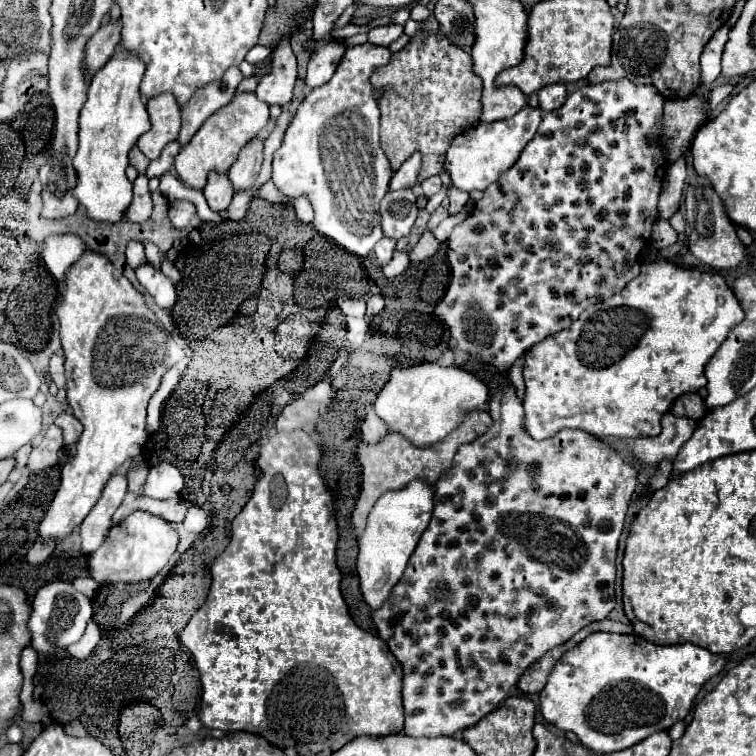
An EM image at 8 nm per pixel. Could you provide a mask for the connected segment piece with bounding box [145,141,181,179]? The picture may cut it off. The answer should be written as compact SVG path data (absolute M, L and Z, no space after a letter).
M173 141L173 143L167 143L165 145L165 149L161 151L161 155L159 155L159 159L155 159L155 161L151 161L149 163L149 167L147 167L147 177L151 179L151 177L161 177L163 173L167 173L169 169L171 169L171 165L173 165L173 159L175 159L175 155L181 151L181 143L179 141Z

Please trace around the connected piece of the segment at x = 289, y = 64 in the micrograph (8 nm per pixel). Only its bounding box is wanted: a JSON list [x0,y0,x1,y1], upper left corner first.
[255,37,297,105]

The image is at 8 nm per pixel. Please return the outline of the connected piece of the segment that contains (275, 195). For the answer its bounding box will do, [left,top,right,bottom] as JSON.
[256,179,289,205]

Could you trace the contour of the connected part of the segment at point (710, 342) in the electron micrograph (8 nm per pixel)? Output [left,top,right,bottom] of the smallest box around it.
[523,261,743,439]

